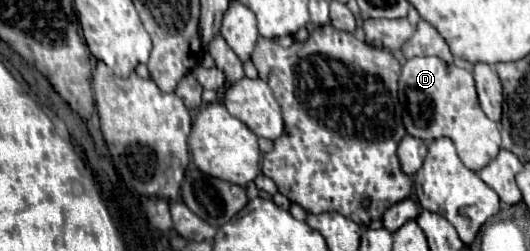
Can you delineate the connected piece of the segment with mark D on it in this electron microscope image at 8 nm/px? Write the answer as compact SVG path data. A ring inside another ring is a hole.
M435 56L411 58L401 70L399 102L403 106L403 126L413 138L421 138L425 142L443 136L451 138L461 162L469 170L483 170L499 154L499 128L479 108L473 74L469 70L449 66Z

